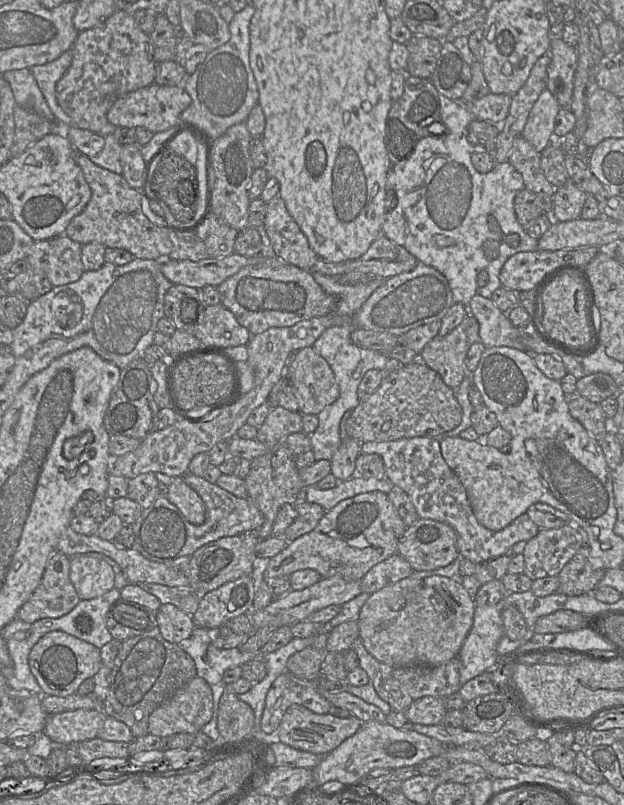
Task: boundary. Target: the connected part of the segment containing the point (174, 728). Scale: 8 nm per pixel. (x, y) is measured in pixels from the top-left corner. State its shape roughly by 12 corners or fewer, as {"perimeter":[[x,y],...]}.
{"perimeter":[[196,676],[151,713],[149,733],[195,735],[212,714]]}

